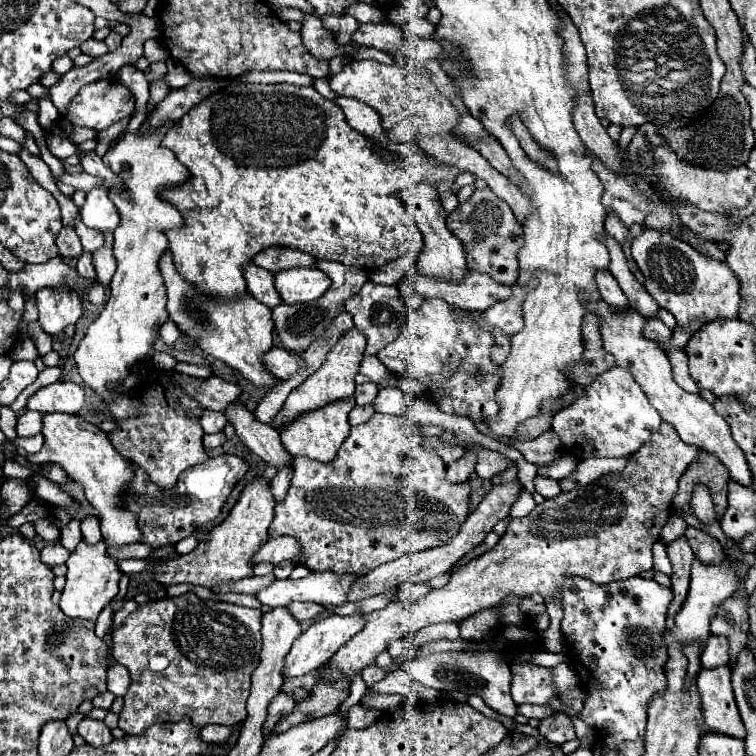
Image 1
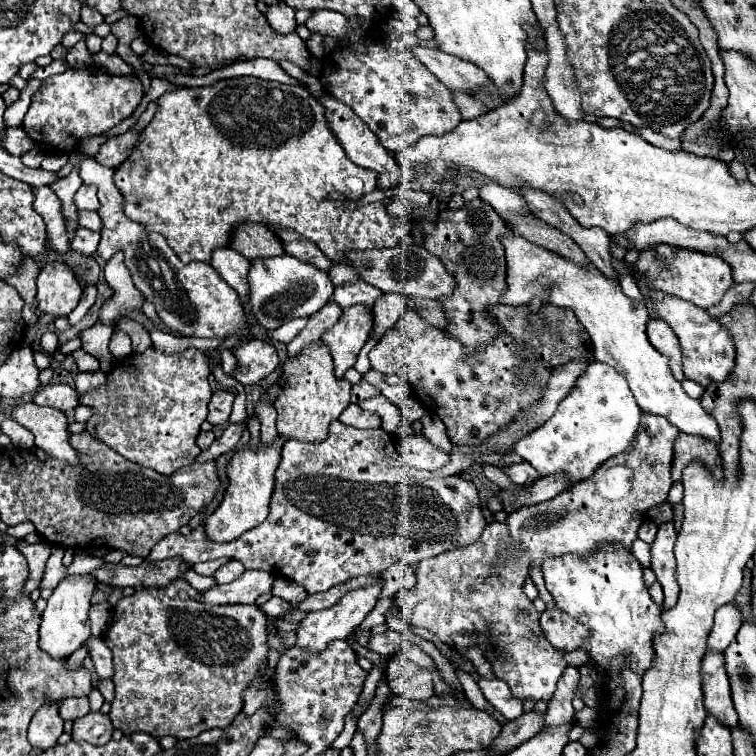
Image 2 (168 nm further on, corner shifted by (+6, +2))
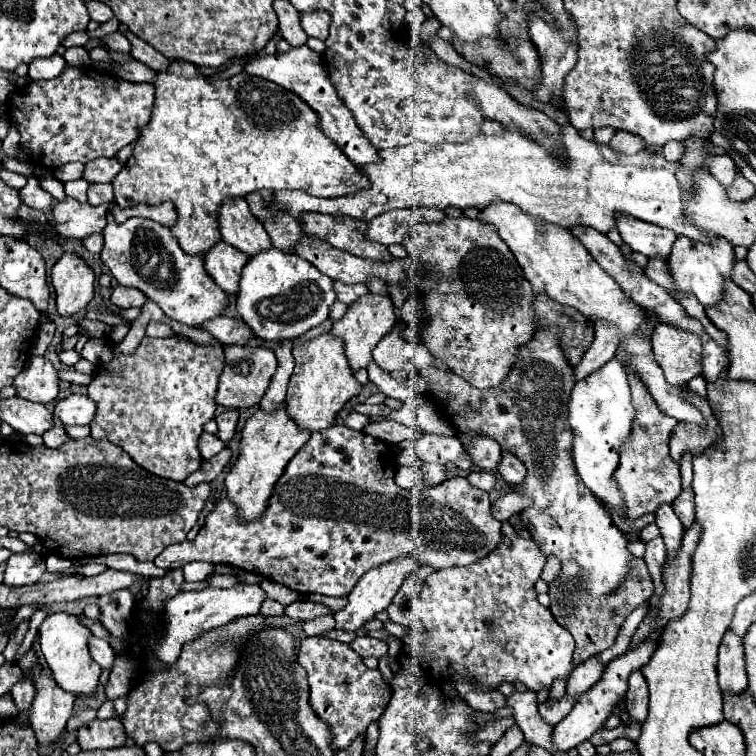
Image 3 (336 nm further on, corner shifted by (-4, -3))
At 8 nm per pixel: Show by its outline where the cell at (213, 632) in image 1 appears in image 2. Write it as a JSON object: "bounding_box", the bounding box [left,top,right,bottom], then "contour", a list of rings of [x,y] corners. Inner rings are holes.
{"bounding_box":[105,580,267,738],"contour":[[[175,580],[175,584],[169,584],[169,588],[141,588],[133,596],[125,596],[117,602],[115,606],[115,616],[113,624],[109,626],[105,634],[105,644],[113,652],[113,662],[115,662],[115,700],[111,702],[111,712],[109,718],[115,728],[119,728],[123,734],[131,732],[149,732],[157,738],[161,736],[177,736],[177,738],[191,738],[197,736],[205,730],[211,728],[227,728],[231,720],[241,712],[243,708],[243,690],[249,688],[249,684],[255,680],[257,672],[261,666],[267,664],[267,618],[257,606],[245,606],[245,604],[223,604],[223,606],[211,606],[199,600],[199,590],[195,590],[187,580]]]}

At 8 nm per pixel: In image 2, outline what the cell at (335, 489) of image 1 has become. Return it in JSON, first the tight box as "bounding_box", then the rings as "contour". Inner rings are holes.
{"bounding_box":[149,420,485,594],"contour":[[[337,420],[329,426],[329,438],[321,444],[297,440],[287,440],[283,444],[269,506],[271,512],[263,524],[251,528],[245,536],[239,536],[229,544],[209,544],[209,540],[205,540],[203,526],[193,530],[189,536],[169,534],[151,550],[149,560],[157,562],[183,554],[189,564],[197,564],[229,556],[237,558],[249,570],[265,570],[275,578],[285,576],[301,584],[309,594],[319,594],[353,576],[381,572],[381,568],[389,568],[389,564],[395,562],[417,564],[451,548],[473,544],[485,528],[479,494],[473,482],[465,482],[461,476],[415,480],[403,472],[403,466],[405,460],[397,450],[393,434],[387,434],[383,428],[361,430]]]}

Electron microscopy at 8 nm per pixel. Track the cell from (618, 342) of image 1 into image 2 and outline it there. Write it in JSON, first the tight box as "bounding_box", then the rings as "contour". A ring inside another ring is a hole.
{"bounding_box":[499,234,721,446],"contour":[[[507,234],[503,238],[503,246],[507,254],[507,290],[503,292],[499,304],[527,304],[533,300],[533,296],[537,296],[537,292],[543,292],[545,286],[551,286],[549,302],[575,312],[577,320],[591,336],[595,360],[613,366],[619,374],[625,376],[643,412],[667,418],[673,426],[679,428],[679,432],[703,436],[717,446],[721,444],[719,426],[713,416],[703,410],[699,400],[693,400],[685,394],[681,382],[677,382],[669,370],[669,358],[655,350],[647,340],[645,324],[649,314],[645,304],[627,298],[621,292],[619,282],[605,278],[597,268],[577,268],[575,264],[569,264],[569,260],[561,260],[557,254],[521,240],[517,234]]]}

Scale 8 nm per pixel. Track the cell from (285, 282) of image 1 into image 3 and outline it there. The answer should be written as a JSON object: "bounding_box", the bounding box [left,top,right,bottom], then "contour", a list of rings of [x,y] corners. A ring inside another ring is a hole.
{"bounding_box":[237,249,337,341],"contour":[[[267,249],[253,255],[243,267],[237,293],[237,311],[253,333],[265,341],[295,339],[305,331],[317,327],[329,317],[329,307],[337,299],[331,291],[333,281],[307,265],[299,255],[283,253],[281,249]]]}

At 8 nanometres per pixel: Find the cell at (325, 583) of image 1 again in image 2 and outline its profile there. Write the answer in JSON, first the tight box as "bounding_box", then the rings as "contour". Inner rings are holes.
{"bounding_box":[201,570,273,604],"contour":[[[245,570],[241,578],[215,586],[201,594],[207,604],[253,604],[261,594],[271,592],[273,576],[263,570]]]}

